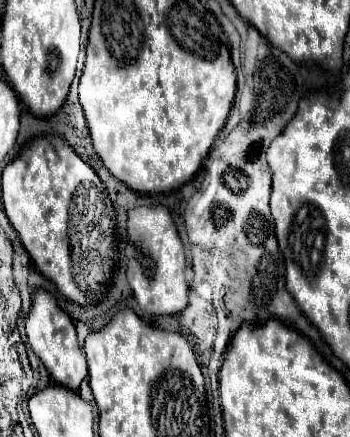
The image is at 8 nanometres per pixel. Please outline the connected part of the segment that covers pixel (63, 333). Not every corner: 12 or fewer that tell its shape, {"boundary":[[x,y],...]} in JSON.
{"boundary":[[34,292],[28,344],[58,386],[88,374],[70,316]]}

